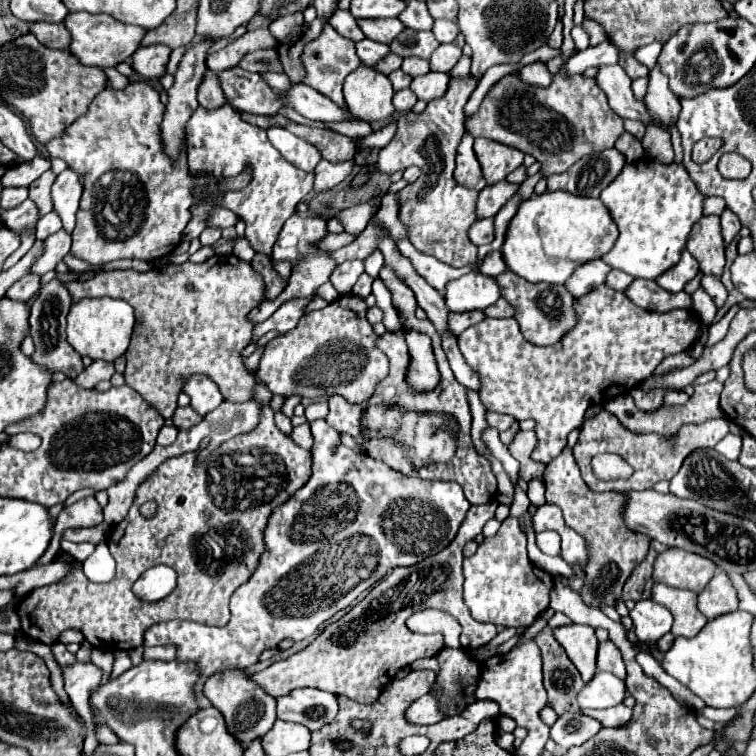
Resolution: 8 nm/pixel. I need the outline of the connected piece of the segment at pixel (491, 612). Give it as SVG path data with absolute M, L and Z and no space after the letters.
M507 517L497 535L485 539L477 553L463 561L463 575L465 603L477 621L489 621L501 627L529 627L549 607L553 577L529 561L527 537L513 517Z

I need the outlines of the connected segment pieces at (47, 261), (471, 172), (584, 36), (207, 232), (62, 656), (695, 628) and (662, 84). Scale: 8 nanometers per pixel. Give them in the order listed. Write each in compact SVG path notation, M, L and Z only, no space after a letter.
M57 231L44 240L43 253L33 261L29 267L31 275L45 275L47 271L53 271L55 265L69 253L71 247L71 235L67 231Z
M469 131L463 135L463 141L457 149L455 181L469 189L483 189L487 185L485 177L481 175L481 165L477 163L477 157L473 151L473 135L469 135Z
M575 25L573 31L571 31L573 39L575 39L575 45L577 49L587 49L589 47L589 33L581 27L581 25Z
M206 228L199 236L201 246L212 246L221 238L222 229Z
M57 643L57 645L53 645L51 649L53 649L53 655L55 655L55 659L57 659L57 663L59 663L61 667L67 667L67 665L73 665L73 663L75 663L75 655L69 653L63 643Z
M657 583L653 587L653 599L661 605L665 605L673 617L673 635L683 635L683 637L695 637L709 619L705 619L705 615L701 615L701 611L697 609L697 593L693 591L685 591L685 589L673 589L667 587L663 583Z
M655 65L649 73L649 85L647 85L647 95L645 95L645 105L649 105L649 113L661 127L671 127L677 123L677 115L681 111L677 95L669 91L669 79L661 73L661 69Z

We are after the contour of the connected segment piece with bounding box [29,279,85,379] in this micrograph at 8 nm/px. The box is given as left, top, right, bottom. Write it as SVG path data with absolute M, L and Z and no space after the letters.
M57 279L49 281L43 287L43 291L41 291L39 299L35 301L31 315L29 315L29 335L33 337L33 343L35 343L35 351L33 351L31 359L33 359L33 363L37 363L43 369L49 369L53 373L61 371L69 379L75 379L85 369L85 365L81 361L81 355L77 355L65 339L65 317L67 317L69 309L71 309L69 291L63 287L61 281L57 281Z

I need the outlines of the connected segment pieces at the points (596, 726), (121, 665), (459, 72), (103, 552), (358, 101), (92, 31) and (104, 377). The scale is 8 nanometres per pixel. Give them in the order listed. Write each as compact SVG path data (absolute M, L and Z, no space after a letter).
M565 713L551 727L551 739L561 749L571 749L593 739L593 735L597 735L601 729L601 723L597 723L593 717L587 717L583 713Z
M117 651L115 653L115 663L113 663L113 668L110 677L117 678L117 675L121 675L123 671L127 671L131 667L131 659L125 651Z
M461 57L461 63L457 63L457 67L453 67L451 77L453 79L467 79L469 77L469 67L471 67L471 59L469 57Z
M105 541L82 563L86 577L95 583L105 583L115 576L116 563Z
M359 65L357 71L347 75L343 93L349 111L363 121L371 123L387 119L395 113L395 91L389 83L389 77L367 65Z
M69 13L65 19L65 27L71 33L71 53L81 61L81 65L89 67L117 67L125 59L129 59L141 45L141 39L145 37L143 27L125 25L111 15L91 15L91 13Z
M95 361L95 363L91 363L91 365L75 379L75 383L81 385L83 389L93 389L99 381L109 381L113 375L115 375L113 363Z

